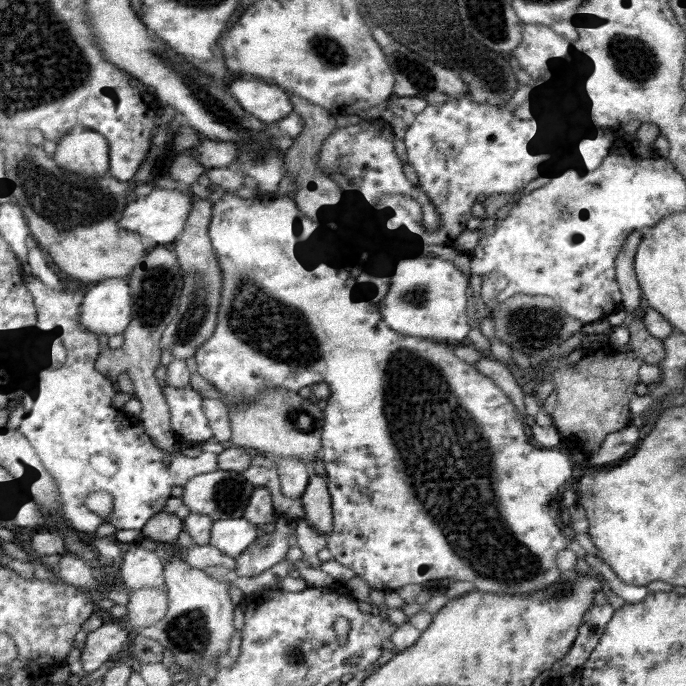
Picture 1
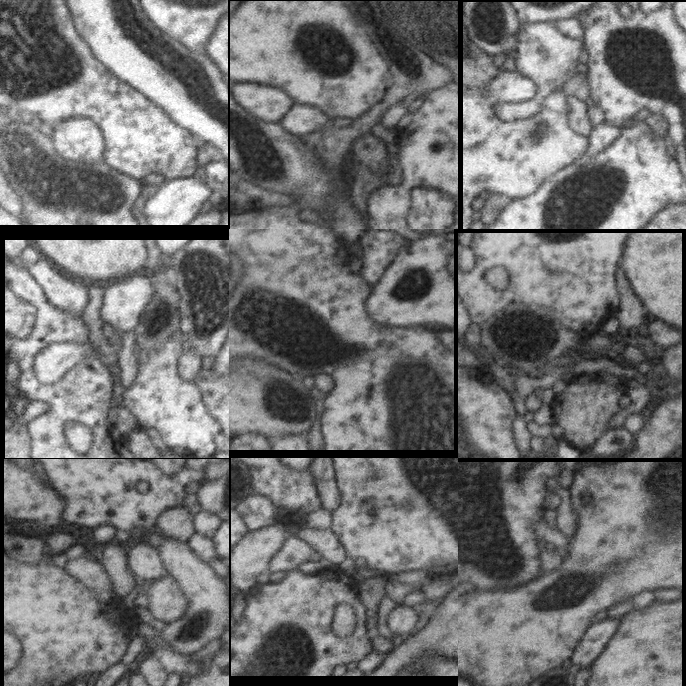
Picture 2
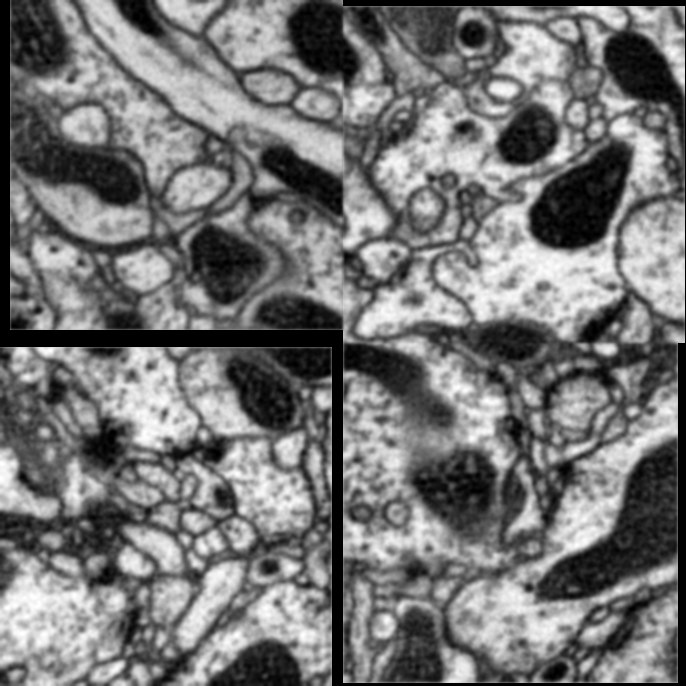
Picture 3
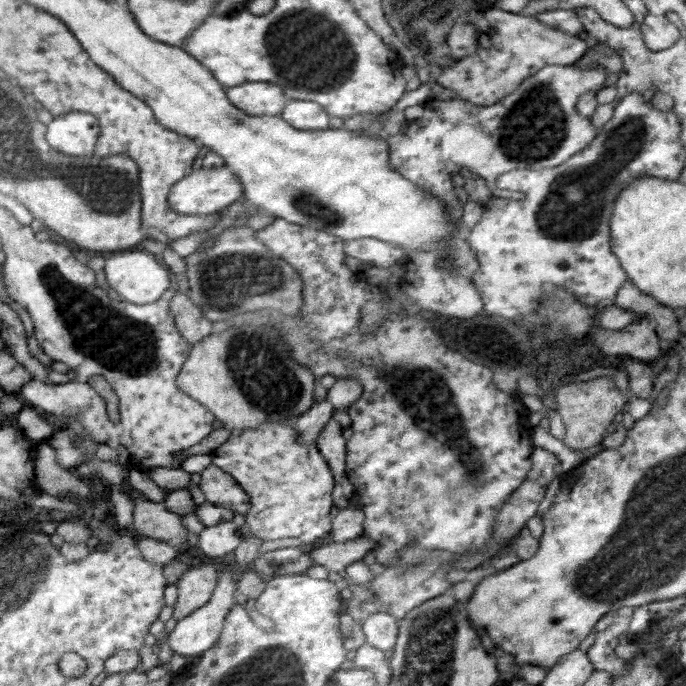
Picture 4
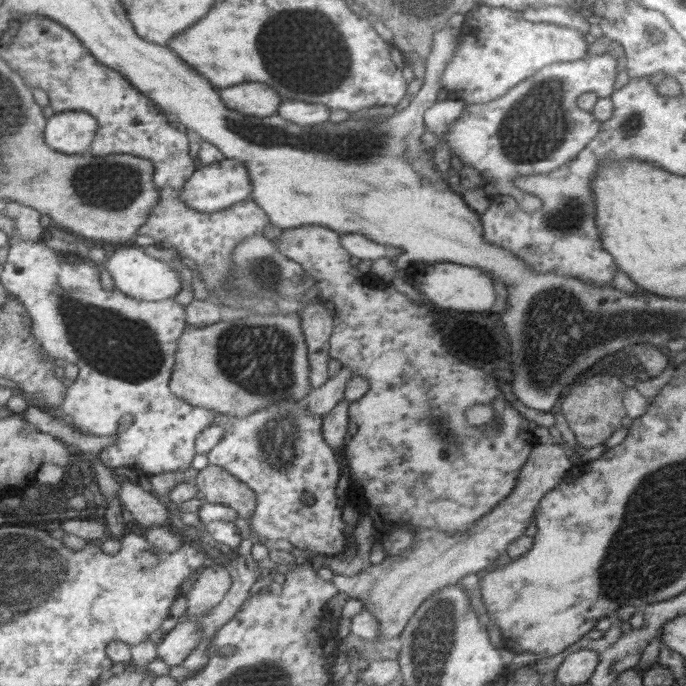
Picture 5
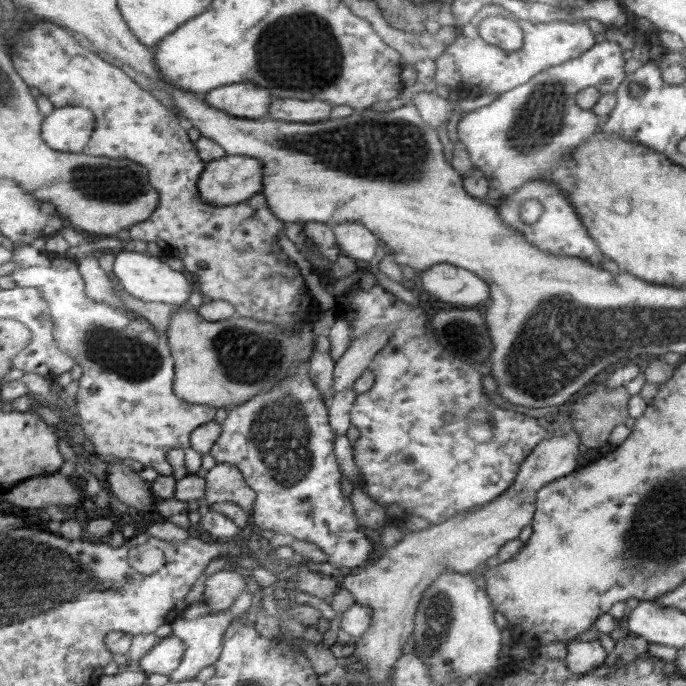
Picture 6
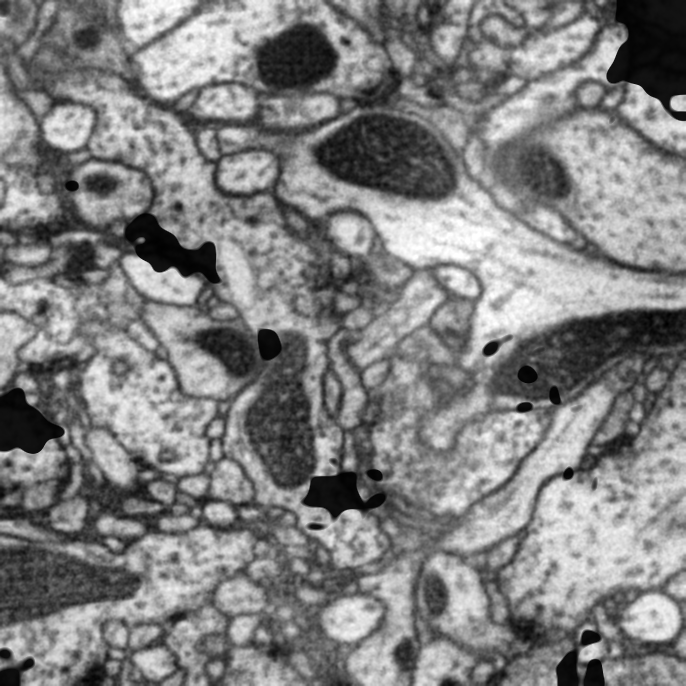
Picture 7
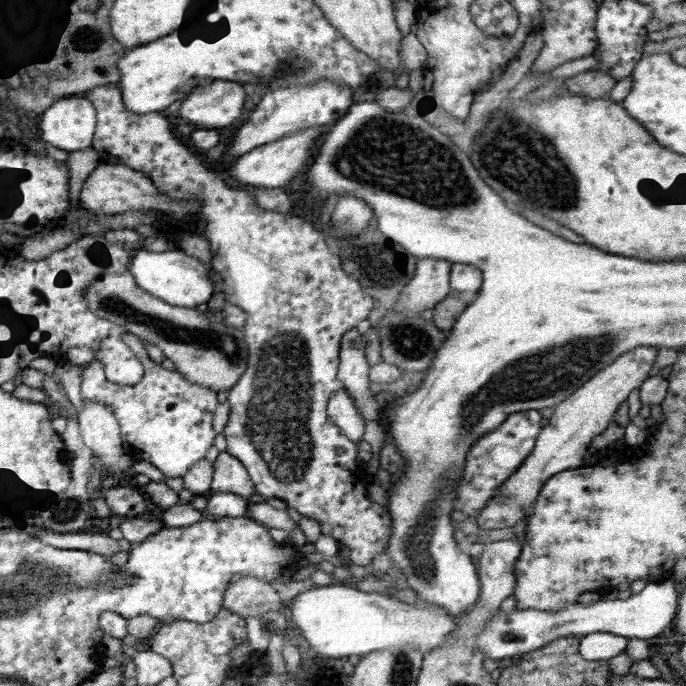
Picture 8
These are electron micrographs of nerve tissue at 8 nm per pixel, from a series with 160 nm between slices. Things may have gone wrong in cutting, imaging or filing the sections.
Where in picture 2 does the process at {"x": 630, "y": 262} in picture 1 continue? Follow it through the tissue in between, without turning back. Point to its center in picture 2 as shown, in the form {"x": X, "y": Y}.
{"x": 632, "y": 314}

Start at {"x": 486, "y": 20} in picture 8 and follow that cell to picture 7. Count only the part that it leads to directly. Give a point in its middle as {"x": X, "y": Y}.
{"x": 541, "y": 53}

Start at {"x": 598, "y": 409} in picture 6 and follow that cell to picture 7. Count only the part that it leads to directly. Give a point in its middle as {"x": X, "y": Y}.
{"x": 613, "y": 426}

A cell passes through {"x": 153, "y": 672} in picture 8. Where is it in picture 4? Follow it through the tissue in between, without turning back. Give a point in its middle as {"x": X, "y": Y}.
{"x": 193, "y": 636}

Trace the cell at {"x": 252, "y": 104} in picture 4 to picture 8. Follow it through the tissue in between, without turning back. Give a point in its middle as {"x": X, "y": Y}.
{"x": 220, "y": 105}

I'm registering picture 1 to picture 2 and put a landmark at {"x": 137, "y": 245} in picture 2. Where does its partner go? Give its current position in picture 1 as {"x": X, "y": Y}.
{"x": 133, "y": 234}

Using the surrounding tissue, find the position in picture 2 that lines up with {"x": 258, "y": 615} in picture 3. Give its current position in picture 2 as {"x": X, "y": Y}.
{"x": 272, "y": 600}

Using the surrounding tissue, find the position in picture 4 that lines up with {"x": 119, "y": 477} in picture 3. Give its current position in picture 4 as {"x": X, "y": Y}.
{"x": 131, "y": 473}

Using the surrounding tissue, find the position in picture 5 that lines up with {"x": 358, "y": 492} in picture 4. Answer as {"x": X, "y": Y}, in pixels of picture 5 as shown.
{"x": 358, "y": 492}

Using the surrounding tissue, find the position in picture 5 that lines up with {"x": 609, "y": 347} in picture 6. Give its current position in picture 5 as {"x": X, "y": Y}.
{"x": 609, "y": 347}

